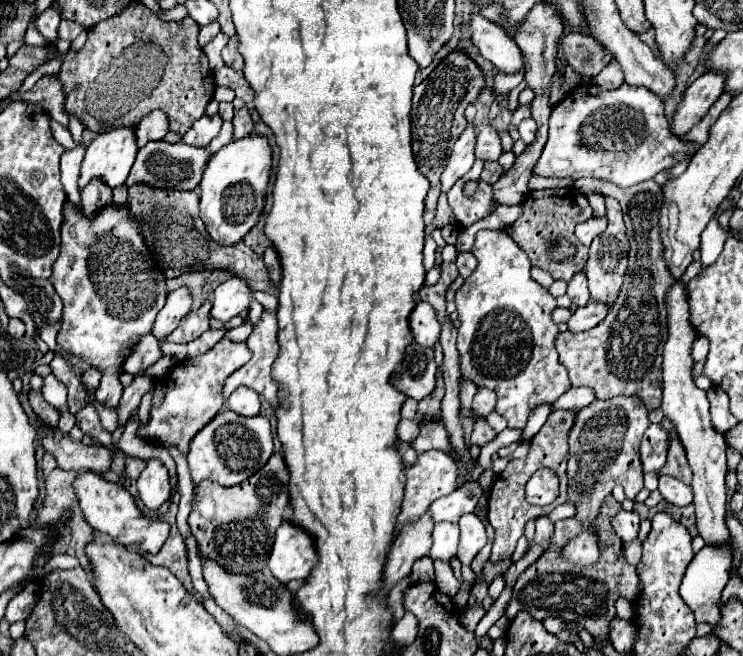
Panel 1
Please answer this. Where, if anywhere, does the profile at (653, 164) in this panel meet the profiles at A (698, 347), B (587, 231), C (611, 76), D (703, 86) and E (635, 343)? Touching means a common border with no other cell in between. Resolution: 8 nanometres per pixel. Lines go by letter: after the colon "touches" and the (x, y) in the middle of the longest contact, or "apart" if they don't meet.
A: apart
B: apart
C: touches (607, 89)
D: touches (672, 131)
E: touches (613, 182)

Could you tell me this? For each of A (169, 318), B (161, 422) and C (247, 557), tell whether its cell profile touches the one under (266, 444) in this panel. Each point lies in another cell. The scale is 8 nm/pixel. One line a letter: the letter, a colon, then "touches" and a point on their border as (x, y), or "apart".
A: apart
B: touches (202, 429)
C: touches (240, 481)

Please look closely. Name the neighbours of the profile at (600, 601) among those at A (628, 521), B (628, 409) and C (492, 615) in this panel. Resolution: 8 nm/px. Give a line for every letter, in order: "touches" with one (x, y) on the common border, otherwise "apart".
A: touches (613, 528)
B: touches (598, 512)
C: touches (509, 600)

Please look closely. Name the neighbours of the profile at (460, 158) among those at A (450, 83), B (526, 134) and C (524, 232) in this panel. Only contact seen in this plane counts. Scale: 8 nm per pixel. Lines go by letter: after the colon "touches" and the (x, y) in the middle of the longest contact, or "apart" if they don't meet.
A: touches (450, 153)
B: apart
C: apart

